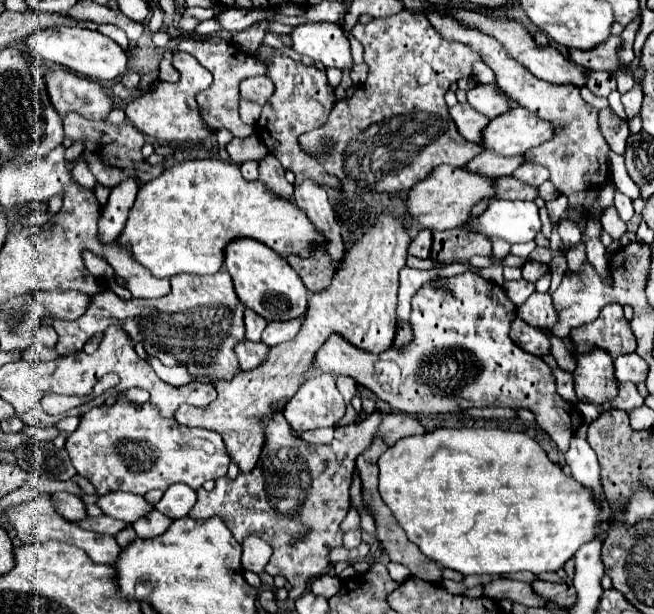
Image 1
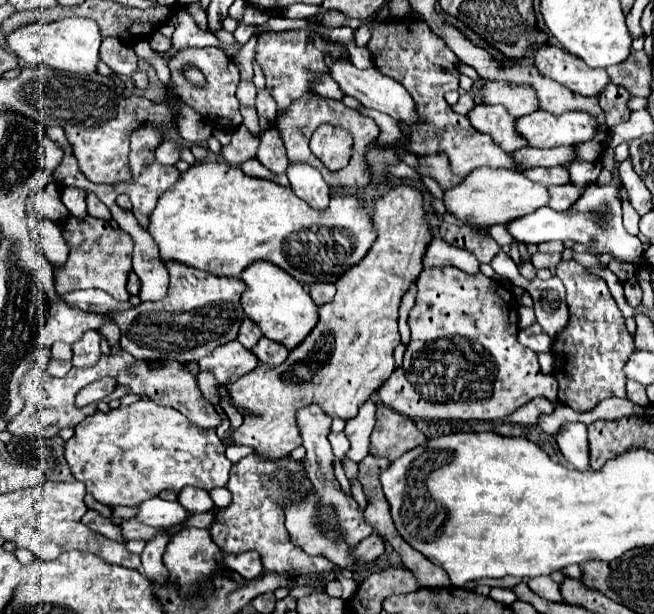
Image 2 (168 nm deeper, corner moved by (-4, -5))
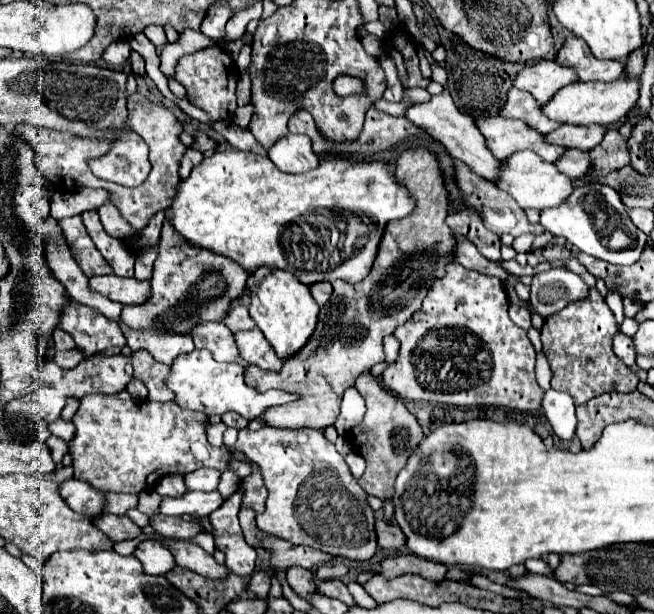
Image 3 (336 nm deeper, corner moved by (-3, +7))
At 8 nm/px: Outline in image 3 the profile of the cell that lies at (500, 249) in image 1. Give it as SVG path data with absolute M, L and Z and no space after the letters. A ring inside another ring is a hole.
M554 268L550 272L534 276L530 302L536 302L536 304L532 304L532 308L540 316L546 318L546 316L566 308L570 302L586 298L588 290L590 288L584 284L584 280L578 274L574 274L566 268Z

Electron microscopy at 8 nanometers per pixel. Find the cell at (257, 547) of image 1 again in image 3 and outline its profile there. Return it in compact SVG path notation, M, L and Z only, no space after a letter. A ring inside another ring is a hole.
M236 490L216 512L212 512L212 534L216 548L226 554L226 566L232 574L246 578L256 568L256 550L244 540L238 524L238 510L242 506L242 490Z

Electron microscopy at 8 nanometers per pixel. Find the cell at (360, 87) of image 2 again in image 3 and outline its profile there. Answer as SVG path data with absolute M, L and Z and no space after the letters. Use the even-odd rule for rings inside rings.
M448 92L432 96L432 100L424 102L424 104L412 104L406 110L406 118L412 124L416 124L418 128L426 130L432 138L440 140L450 150L450 154L454 158L460 158L464 164L468 164L468 168L472 168L472 172L476 172L484 180L496 184L496 176L500 174L500 160L496 156L492 156L492 152L488 150L484 134L480 134L480 130L476 128L476 120L468 114L462 114L456 108L456 104Z

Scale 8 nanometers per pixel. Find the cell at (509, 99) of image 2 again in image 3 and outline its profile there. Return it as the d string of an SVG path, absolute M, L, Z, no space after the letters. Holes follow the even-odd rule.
M540 60L532 66L526 66L516 78L514 86L530 92L538 102L546 104L552 100L554 92L564 88L566 84L576 82L576 70L568 66L560 66L554 60Z

